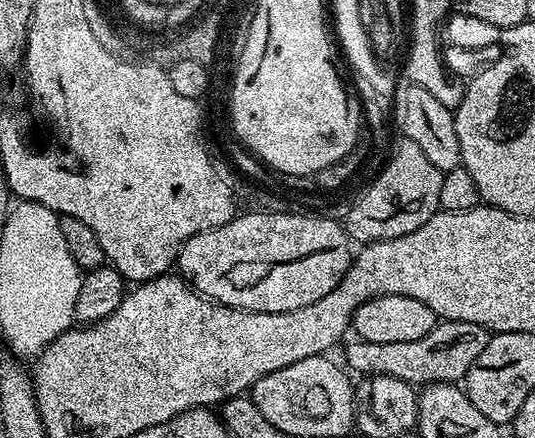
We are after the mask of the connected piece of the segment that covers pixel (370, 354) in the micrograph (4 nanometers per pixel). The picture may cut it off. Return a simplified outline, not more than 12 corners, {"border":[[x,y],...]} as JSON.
{"border":[[440,320],[409,343],[348,340],[352,374],[459,383],[488,329]]}

